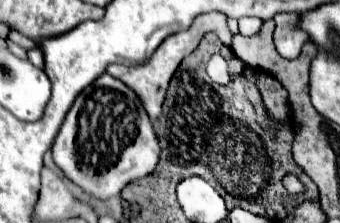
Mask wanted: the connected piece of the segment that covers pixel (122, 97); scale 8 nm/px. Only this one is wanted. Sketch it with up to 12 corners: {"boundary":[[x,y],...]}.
{"boundary":[[104,73],[52,145],[106,201],[152,173],[160,145],[138,97]]}

